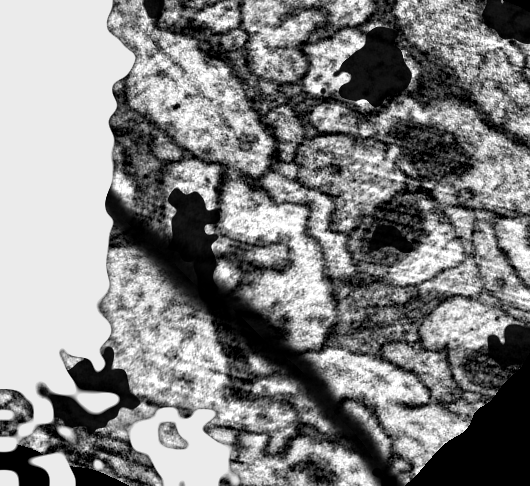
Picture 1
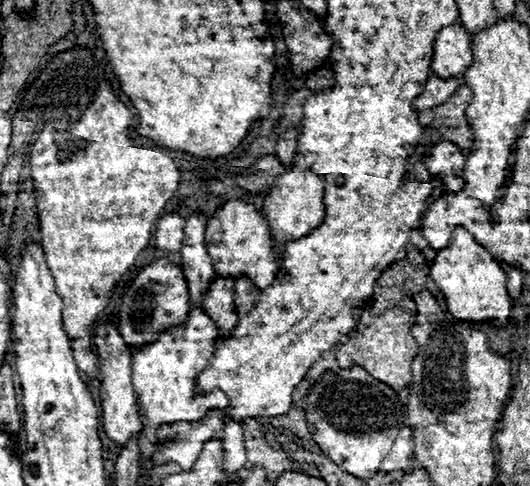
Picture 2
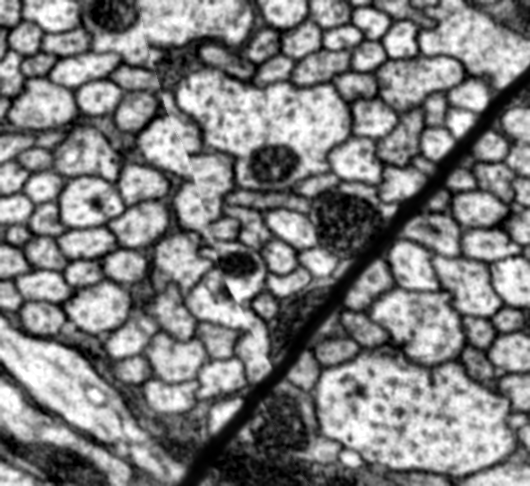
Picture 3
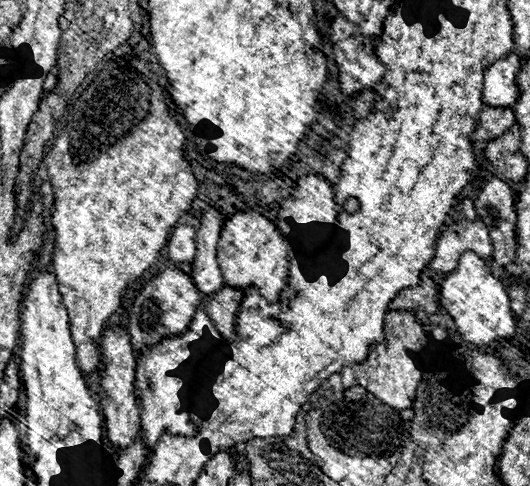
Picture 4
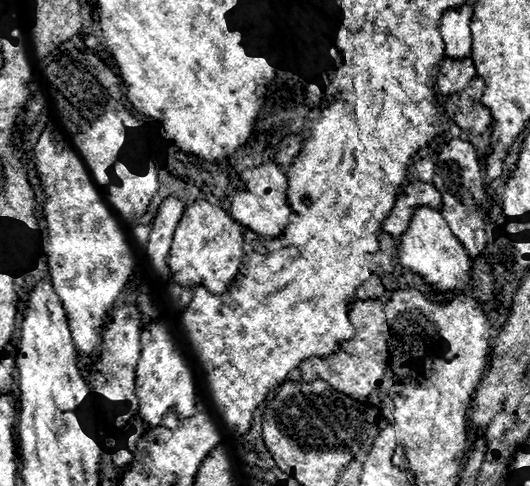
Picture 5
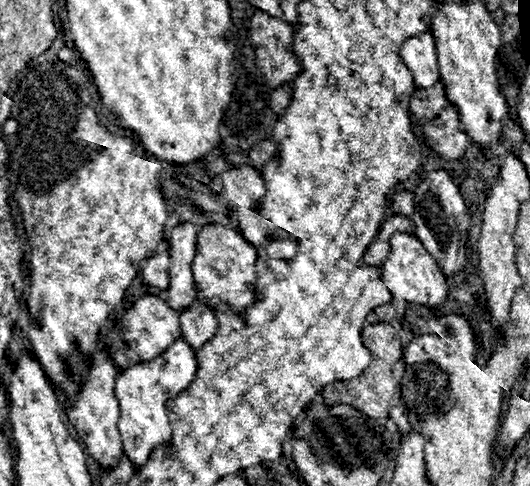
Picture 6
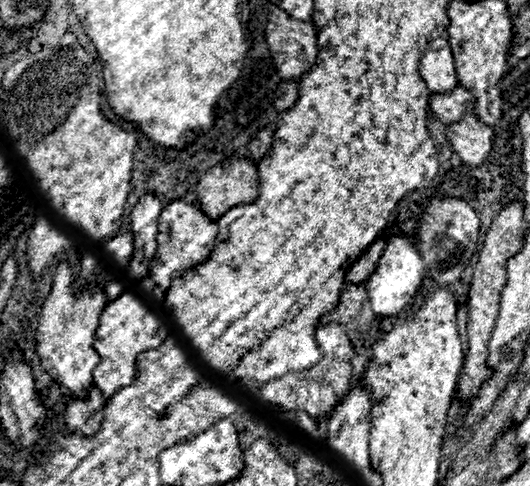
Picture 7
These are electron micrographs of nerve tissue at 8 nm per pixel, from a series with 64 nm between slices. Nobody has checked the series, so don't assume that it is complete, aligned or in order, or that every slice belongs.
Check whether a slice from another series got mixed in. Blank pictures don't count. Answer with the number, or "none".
3

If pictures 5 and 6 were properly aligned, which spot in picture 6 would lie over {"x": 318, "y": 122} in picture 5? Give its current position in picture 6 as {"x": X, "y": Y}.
{"x": 289, "y": 132}

